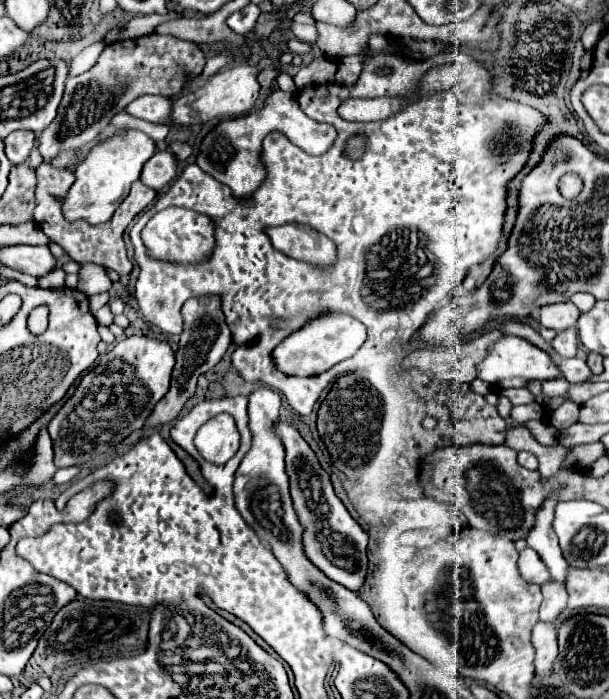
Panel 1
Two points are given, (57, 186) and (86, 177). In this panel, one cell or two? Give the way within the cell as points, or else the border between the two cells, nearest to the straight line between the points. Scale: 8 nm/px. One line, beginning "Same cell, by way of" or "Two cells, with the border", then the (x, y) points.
Two cells, with the border (74, 172), (76, 180), (71, 189), (68, 189), (67, 197), (63, 201), (63, 214), (68, 221), (84, 220)

